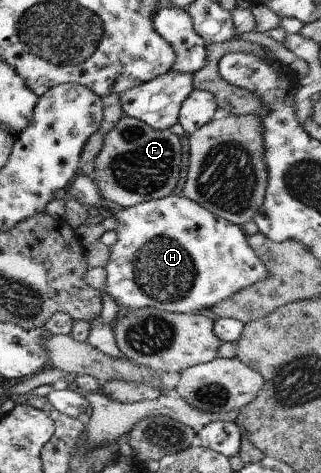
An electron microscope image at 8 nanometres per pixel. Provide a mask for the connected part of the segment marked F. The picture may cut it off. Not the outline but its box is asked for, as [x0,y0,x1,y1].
[91,115,182,207]

